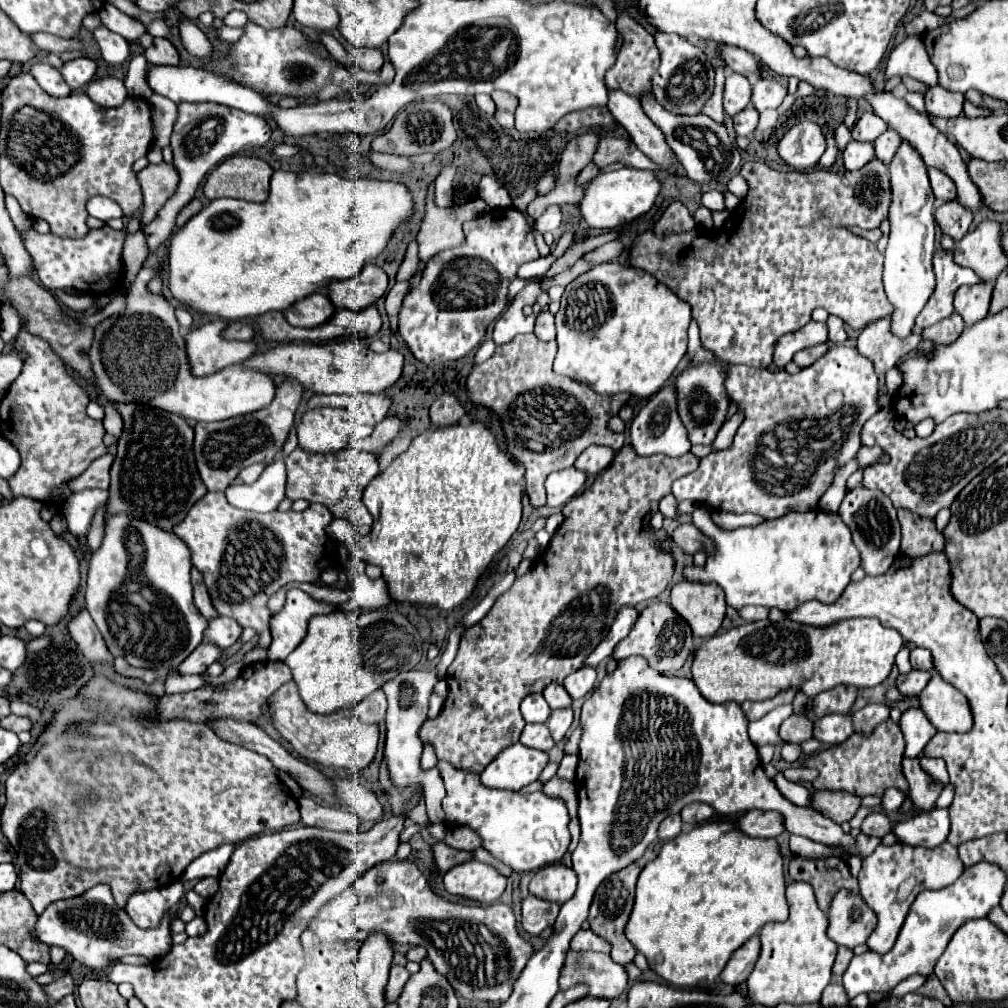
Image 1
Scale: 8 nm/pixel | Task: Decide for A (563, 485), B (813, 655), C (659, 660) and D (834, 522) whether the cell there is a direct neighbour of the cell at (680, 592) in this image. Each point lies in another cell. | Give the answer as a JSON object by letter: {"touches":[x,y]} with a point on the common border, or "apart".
{"A":"apart","B":{"touches":[711,636]},"C":{"touches":[684,620]},"D":{"touches":[711,582]}}

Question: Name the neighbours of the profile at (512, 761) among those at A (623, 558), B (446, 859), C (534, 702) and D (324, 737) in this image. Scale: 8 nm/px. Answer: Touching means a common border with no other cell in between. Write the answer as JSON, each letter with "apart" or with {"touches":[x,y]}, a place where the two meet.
{"A":{"touches":[498,755]},"B":"apart","C":"apart","D":"apart"}

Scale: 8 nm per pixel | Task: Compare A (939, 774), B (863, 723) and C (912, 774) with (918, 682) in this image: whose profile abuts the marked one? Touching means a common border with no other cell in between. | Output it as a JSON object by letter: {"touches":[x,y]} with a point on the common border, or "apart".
{"A":"apart","B":"apart","C":"apart"}

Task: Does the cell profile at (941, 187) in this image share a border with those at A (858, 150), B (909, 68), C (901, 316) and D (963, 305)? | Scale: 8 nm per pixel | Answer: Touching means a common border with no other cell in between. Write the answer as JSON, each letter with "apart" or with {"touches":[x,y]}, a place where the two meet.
{"A":"apart","B":"apart","C":{"touches":[930,185]},"D":"apart"}

